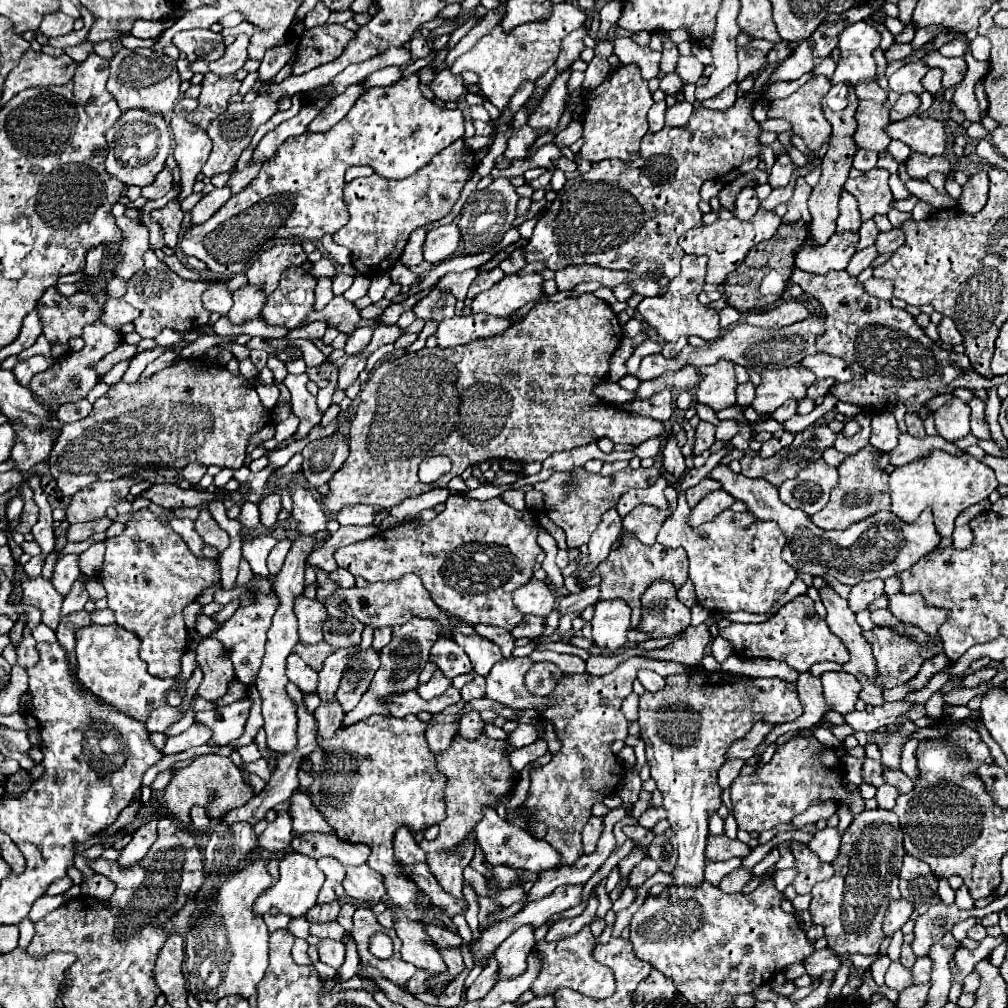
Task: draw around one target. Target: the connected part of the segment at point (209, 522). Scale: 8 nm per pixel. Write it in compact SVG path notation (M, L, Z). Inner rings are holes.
M202 504L200 506L200 514L194 520L196 532L202 536L202 540L214 548L218 548L218 552L222 554L228 544L230 544L230 536L216 524L216 520L210 514L210 504Z

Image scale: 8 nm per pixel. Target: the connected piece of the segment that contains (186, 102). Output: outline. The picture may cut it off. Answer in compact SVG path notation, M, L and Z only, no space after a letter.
M180 98L174 106L172 112L172 132L174 132L174 158L180 166L180 182L182 182L182 190L178 194L178 202L182 202L184 198L188 198L192 194L192 186L196 182L198 172L202 170L204 162L208 160L208 154L212 150L212 140L210 136L202 130L196 128L194 124L190 124L186 120L186 116L196 108L196 100L192 98Z

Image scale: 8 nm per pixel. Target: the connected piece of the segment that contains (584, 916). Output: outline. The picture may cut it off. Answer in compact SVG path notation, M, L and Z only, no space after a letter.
M592 892L590 900L588 900L588 904L586 904L586 910L584 910L580 916L576 916L576 918L566 918L566 920L560 920L560 922L552 924L544 940L552 942L552 940L562 940L562 938L574 936L574 934L580 932L586 924L592 922L592 918L594 918L594 914L596 914L596 906L598 906L598 900L596 900L596 894Z

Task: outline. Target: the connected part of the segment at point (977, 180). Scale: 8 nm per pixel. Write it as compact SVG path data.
M980 172L970 176L968 184L962 188L958 204L966 214L978 214L980 208L986 206L986 198L988 198L988 174Z

